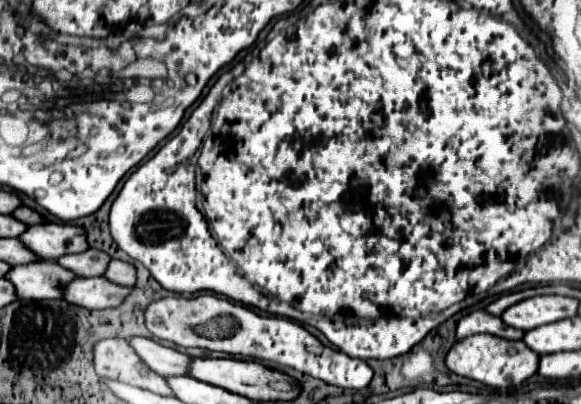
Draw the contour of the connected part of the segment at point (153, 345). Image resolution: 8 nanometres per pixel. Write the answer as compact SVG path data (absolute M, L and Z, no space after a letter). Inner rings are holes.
M131 336L127 342L135 350L135 354L153 372L157 372L161 376L183 376L185 374L185 362L189 362L187 354L161 346L155 340L143 338L143 336Z

